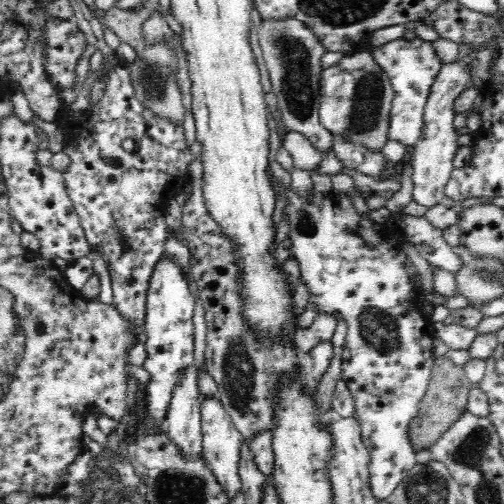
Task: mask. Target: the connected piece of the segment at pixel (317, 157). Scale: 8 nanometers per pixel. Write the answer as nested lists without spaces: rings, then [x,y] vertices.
[[[287,132],[284,136],[283,147],[290,152],[293,158],[293,166],[296,169],[314,171],[319,162],[324,160],[324,152],[320,152],[300,132]]]

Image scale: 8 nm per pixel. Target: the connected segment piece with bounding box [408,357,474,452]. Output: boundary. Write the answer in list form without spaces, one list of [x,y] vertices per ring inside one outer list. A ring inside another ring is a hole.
[[[447,357],[436,358],[418,414],[408,426],[408,438],[415,452],[429,449],[458,420],[458,416],[467,410],[467,400],[472,386],[474,384],[466,378],[462,365],[456,365]]]

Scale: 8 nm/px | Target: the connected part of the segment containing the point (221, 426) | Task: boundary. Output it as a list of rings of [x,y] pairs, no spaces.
[[[204,396],[200,402],[200,422],[202,433],[203,456],[214,473],[214,477],[224,488],[229,498],[235,498],[241,490],[239,478],[240,452],[244,442],[242,433],[237,430],[230,420],[223,404],[215,396]]]

